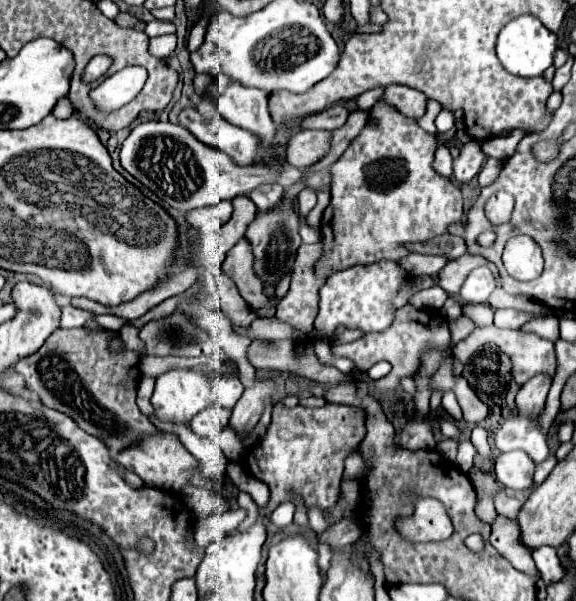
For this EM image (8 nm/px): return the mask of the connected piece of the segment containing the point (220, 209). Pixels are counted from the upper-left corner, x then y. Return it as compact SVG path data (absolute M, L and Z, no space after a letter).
M218 202L216 206L188 212L188 222L192 224L192 228L200 232L210 232L212 228L222 228L222 224L230 220L230 214L232 214L232 204Z

